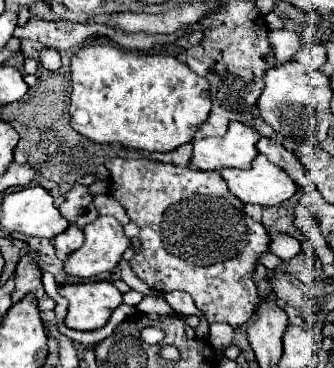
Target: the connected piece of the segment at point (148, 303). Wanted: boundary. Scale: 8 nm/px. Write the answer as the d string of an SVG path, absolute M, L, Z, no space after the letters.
M144 296L144 300L136 306L136 310L140 314L146 314L146 316L150 316L150 314L170 314L172 312L172 308L166 304L166 300L156 298L156 296Z

